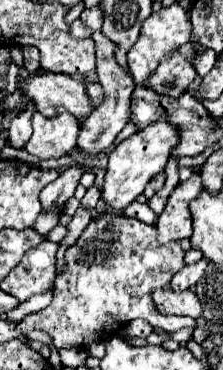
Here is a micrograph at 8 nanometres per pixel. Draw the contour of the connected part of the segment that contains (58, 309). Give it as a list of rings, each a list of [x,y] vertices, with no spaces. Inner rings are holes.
[[[101,214],[91,220],[81,238],[67,250],[67,270],[55,280],[51,304],[41,312],[25,316],[19,322],[19,330],[45,330],[53,338],[55,348],[61,350],[83,348],[95,340],[103,340],[135,318],[143,318],[165,332],[197,326],[193,318],[165,316],[157,312],[151,300],[151,292],[167,286],[173,274],[185,266],[183,254],[179,242],[157,244],[155,226],[137,218]]]

